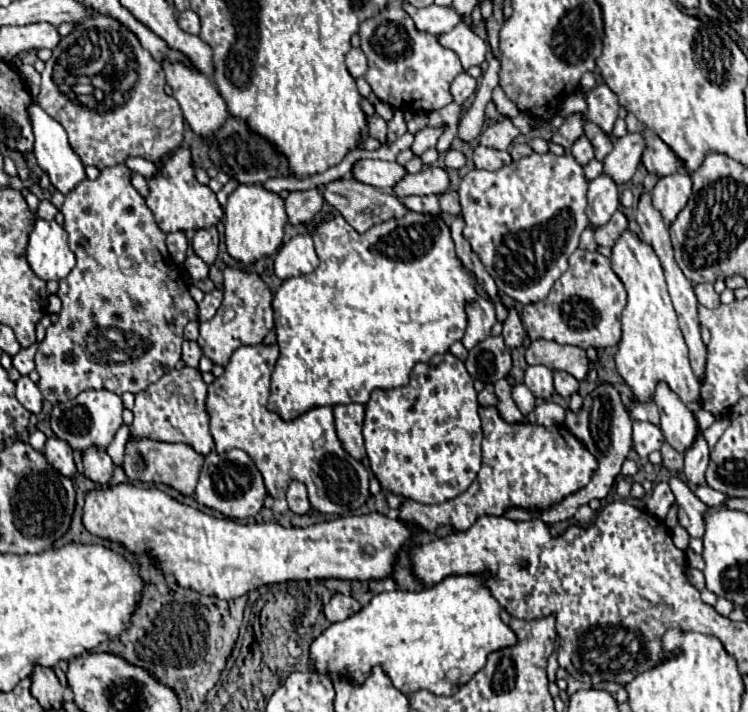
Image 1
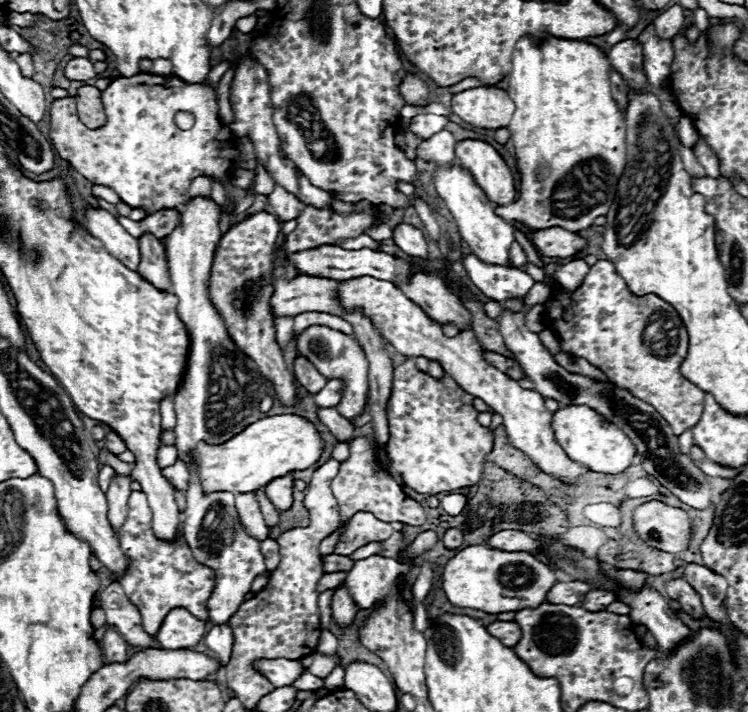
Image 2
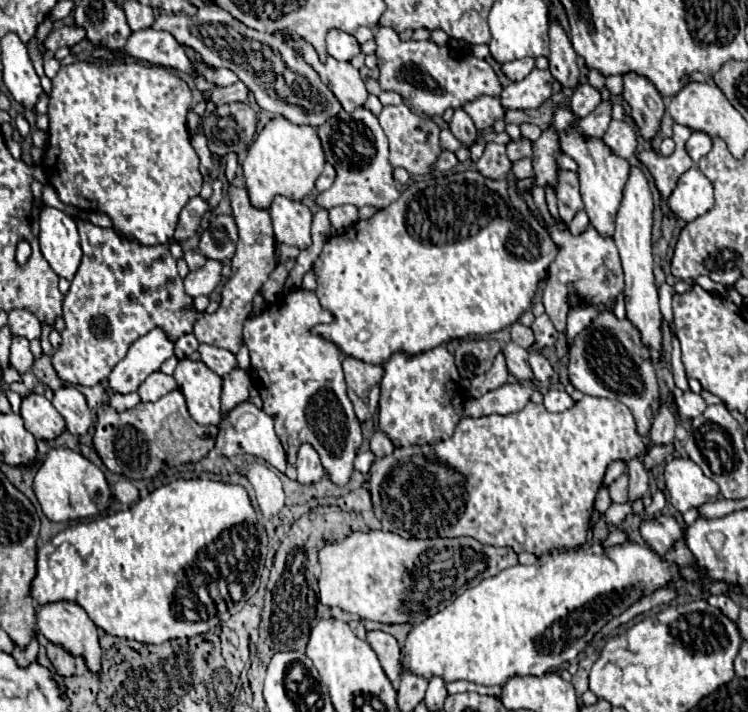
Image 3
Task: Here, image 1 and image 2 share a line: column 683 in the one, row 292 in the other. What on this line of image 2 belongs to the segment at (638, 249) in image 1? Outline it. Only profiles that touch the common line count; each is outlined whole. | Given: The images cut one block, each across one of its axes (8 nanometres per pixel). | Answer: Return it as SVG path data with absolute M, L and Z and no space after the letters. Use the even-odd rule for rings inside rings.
M358 276L344 280L338 284L338 300L344 310L362 310L364 316L370 318L372 326L380 332L380 336L394 346L394 350L408 358L424 356L428 360L440 362L442 370L458 384L464 392L470 392L472 396L484 400L496 414L502 416L502 424L506 428L506 434L510 438L510 444L524 454L530 456L530 460L548 474L560 476L564 480L574 480L584 472L584 466L578 462L572 462L566 452L556 444L554 432L552 432L552 412L546 410L544 398L534 390L524 390L516 380L512 380L508 374L500 372L496 366L486 362L484 348L478 344L474 330L462 330L454 338L442 334L442 326L434 322L418 304L408 300L394 284L386 280L376 280L372 276Z

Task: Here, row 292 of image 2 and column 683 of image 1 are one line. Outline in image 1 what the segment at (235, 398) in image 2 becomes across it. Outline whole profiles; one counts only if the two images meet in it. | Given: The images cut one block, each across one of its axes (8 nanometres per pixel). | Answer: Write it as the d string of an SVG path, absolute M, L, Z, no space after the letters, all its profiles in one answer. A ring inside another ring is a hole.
M678 172L664 176L652 190L652 206L662 214L666 224L672 224L692 194L692 180L688 174Z

